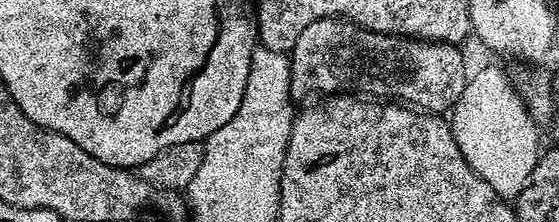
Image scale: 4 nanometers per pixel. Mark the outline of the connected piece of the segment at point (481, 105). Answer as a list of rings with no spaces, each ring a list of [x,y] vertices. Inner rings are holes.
[[[500,68],[473,71],[466,90],[462,90],[462,98],[450,110],[450,123],[454,142],[458,142],[458,150],[462,150],[462,158],[466,158],[470,170],[478,178],[486,178],[500,196],[515,198],[526,186],[542,145],[536,137],[537,121],[528,115],[510,80],[508,84],[507,74]]]

